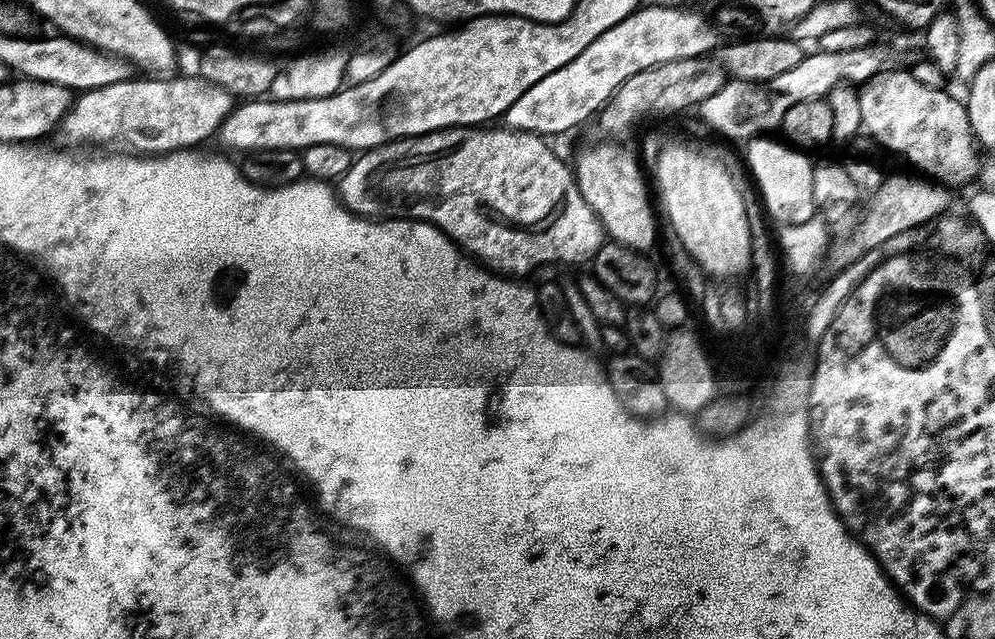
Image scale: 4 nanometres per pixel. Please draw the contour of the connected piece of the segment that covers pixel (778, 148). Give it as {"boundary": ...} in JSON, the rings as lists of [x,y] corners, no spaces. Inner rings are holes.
{"boundary":[[[757,136],[747,141],[748,168],[756,179],[755,191],[762,201],[762,207],[769,217],[777,220],[780,226],[807,225],[811,216],[817,215],[814,202],[814,164],[808,161],[801,149],[783,139]]]}

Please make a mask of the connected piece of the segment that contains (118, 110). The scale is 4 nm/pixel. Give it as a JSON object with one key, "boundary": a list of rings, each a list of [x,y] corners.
{"boundary":[[[193,74],[193,76],[180,76],[175,78],[140,78],[144,80],[137,80],[137,78],[131,78],[128,80],[118,81],[112,85],[102,86],[100,89],[90,89],[88,91],[81,91],[79,95],[75,97],[72,108],[64,117],[60,123],[58,129],[58,137],[65,144],[65,149],[76,150],[72,148],[104,148],[100,150],[111,150],[116,154],[131,154],[133,156],[163,156],[169,152],[182,152],[185,150],[195,149],[196,144],[200,144],[203,140],[208,140],[217,135],[222,126],[222,122],[230,113],[232,113],[234,107],[234,97],[226,91],[225,88],[219,88],[217,84],[212,84],[208,80],[201,78],[199,75]]]}

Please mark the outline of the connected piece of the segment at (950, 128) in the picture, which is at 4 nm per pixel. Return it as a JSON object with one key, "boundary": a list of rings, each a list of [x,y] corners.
{"boundary":[[[885,70],[866,81],[859,89],[860,109],[862,110],[862,129],[869,132],[878,143],[900,156],[905,156],[916,168],[921,168],[925,177],[935,178],[941,185],[949,189],[960,188],[978,176],[978,158],[976,162],[977,145],[971,132],[965,105],[955,100],[943,87],[927,88],[921,82],[916,82],[911,71],[892,72]]]}

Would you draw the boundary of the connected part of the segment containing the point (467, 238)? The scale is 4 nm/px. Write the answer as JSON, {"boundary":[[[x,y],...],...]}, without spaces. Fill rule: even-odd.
{"boundary":[[[461,126],[458,128],[443,128],[440,132],[428,132],[424,136],[405,136],[402,140],[392,140],[388,144],[380,144],[377,148],[369,148],[361,151],[359,155],[353,159],[350,170],[346,170],[346,174],[341,176],[338,181],[338,195],[340,197],[340,203],[344,205],[348,211],[352,212],[356,216],[362,216],[365,218],[375,218],[377,220],[421,220],[427,224],[432,224],[434,227],[440,229],[457,248],[463,250],[473,261],[479,262],[483,267],[491,270],[493,273],[499,274],[505,278],[524,278],[527,272],[532,272],[535,268],[540,268],[543,264],[580,264],[583,262],[591,261],[595,256],[596,251],[605,244],[606,233],[604,227],[601,226],[600,220],[594,214],[592,207],[586,202],[586,198],[582,198],[582,194],[578,190],[576,185],[576,177],[573,169],[564,165],[564,160],[560,156],[556,156],[556,152],[551,148],[549,141],[543,136],[536,136],[532,132],[519,132],[513,128],[506,128],[503,126]]]}

